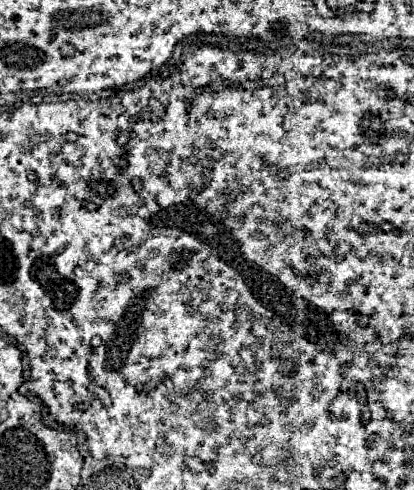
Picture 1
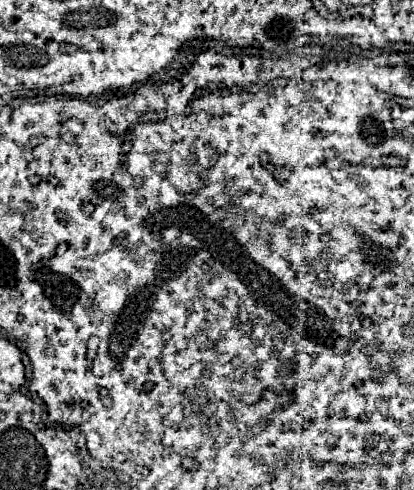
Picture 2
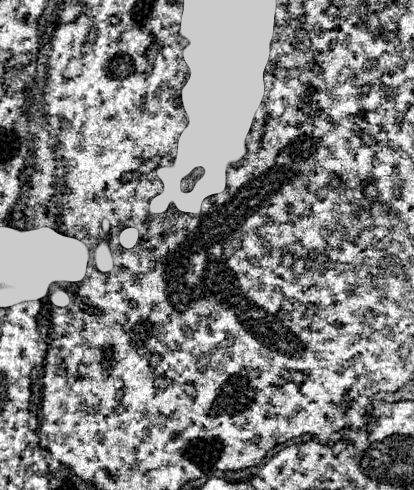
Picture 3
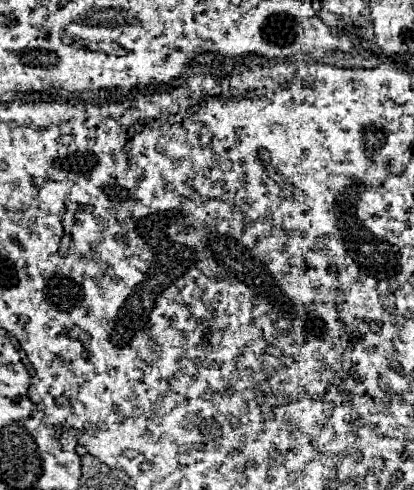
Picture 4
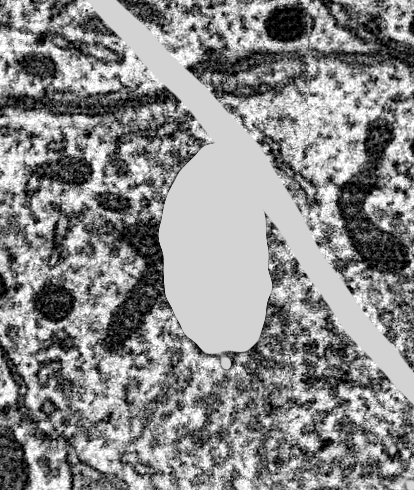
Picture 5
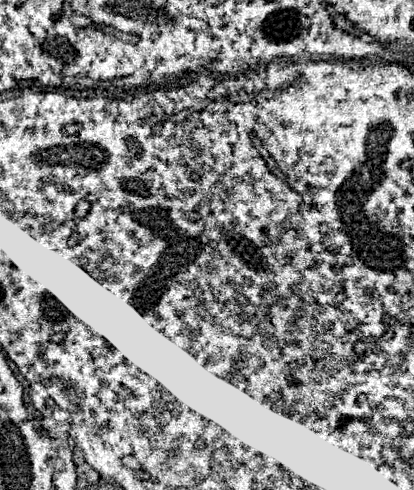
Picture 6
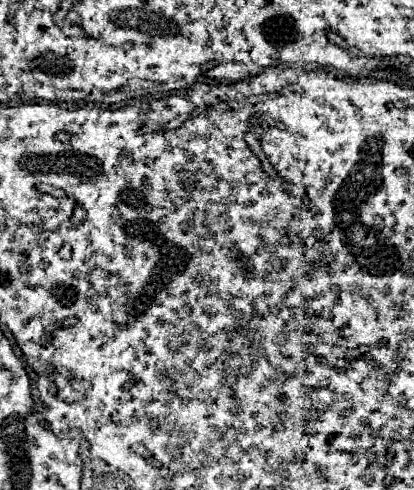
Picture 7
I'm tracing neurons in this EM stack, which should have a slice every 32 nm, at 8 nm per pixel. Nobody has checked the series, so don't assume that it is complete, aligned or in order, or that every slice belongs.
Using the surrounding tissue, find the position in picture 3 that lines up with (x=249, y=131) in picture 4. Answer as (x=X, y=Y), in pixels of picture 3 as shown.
(x=100, y=188)

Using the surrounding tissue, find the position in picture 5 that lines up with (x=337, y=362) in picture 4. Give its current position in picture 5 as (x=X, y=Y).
(x=328, y=370)

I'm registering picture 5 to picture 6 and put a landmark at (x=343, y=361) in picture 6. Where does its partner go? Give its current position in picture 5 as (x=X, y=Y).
(x=325, y=381)

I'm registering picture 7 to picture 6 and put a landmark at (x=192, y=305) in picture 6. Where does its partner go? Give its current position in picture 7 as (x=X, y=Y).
(x=181, y=320)

